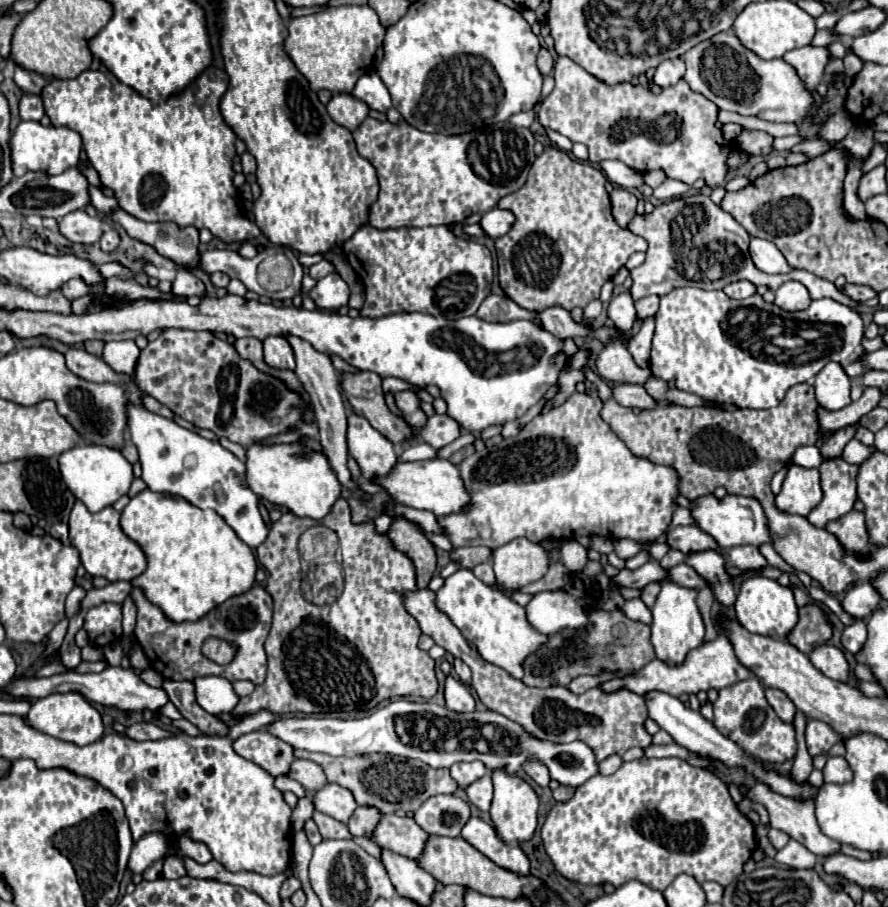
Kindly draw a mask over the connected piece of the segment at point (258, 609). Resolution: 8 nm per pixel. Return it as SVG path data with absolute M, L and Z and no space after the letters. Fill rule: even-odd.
M254 585L248 593L240 593L236 597L230 597L224 601L224 605L218 605L212 609L212 613L206 613L200 617L200 621L168 621L164 617L164 611L158 605L152 605L148 597L144 597L142 589L132 589L130 597L136 603L138 609L138 621L134 635L144 649L150 667L158 671L164 679L188 679L194 681L198 677L208 677L208 675L218 675L228 681L238 681L238 679L248 679L254 685L262 683L266 677L268 661L264 653L264 641L268 637L270 625L272 625L272 597L262 585ZM208 637L224 639L236 645L236 655L232 663L228 665L216 665L214 661L208 661L202 653L202 645Z

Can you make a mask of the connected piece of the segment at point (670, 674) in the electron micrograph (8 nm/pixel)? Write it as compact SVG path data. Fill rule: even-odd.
M722 633L718 635L714 641L704 643L702 647L694 649L686 663L680 667L670 667L658 659L650 661L644 669L636 671L634 675L628 675L624 679L610 679L602 683L604 691L616 691L620 687L628 687L630 691L644 695L652 689L656 691L664 691L668 695L680 697L682 693L698 693L698 691L708 691L708 689L724 689L728 685L734 685L736 681L746 681L748 677L752 677L752 673L748 673L748 669L744 669L744 665L740 665L740 661L736 661L736 653L732 649L732 641L728 641L728 637Z

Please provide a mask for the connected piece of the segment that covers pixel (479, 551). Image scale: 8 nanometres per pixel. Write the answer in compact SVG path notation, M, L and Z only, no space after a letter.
M464 547L464 549L454 549L450 551L450 559L458 561L462 567L472 569L478 563L488 561L488 547Z

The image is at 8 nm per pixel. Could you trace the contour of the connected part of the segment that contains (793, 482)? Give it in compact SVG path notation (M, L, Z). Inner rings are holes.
M790 465L782 491L776 495L776 507L792 515L808 515L822 501L818 469Z

